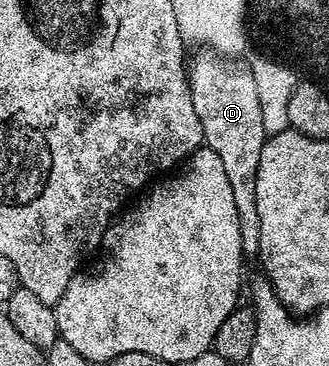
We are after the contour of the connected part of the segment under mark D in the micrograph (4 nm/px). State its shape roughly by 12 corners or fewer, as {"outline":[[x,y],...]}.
{"outline":[[187,65],[204,144],[223,163],[241,252],[258,256],[255,175],[267,134],[252,72]]}

